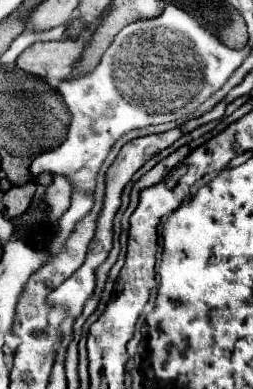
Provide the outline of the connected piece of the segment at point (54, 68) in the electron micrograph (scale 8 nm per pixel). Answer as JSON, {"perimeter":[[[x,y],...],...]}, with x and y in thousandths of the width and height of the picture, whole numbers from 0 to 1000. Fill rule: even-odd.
{"perimeter":[[[336,95],[281,105],[194,105],[138,111],[99,126],[67,152],[67,177],[107,183],[123,193],[154,193],[178,208],[249,208],[281,193],[281,167],[336,121]]]}

